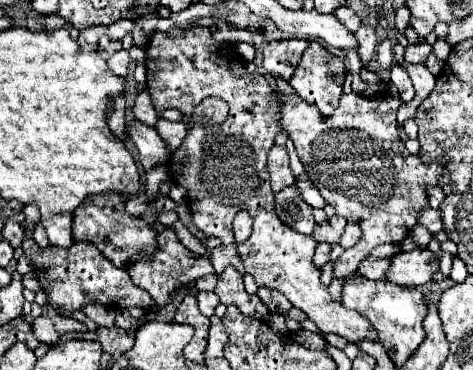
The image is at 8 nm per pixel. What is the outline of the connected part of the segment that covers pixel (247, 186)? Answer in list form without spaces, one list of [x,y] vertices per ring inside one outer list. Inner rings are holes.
[[[196,25],[188,31],[170,29],[156,33],[148,41],[146,69],[146,85],[154,109],[158,113],[176,109],[182,113],[182,121],[190,125],[182,145],[166,167],[170,179],[188,191],[194,225],[204,235],[218,237],[224,245],[230,245],[234,243],[234,215],[248,211],[254,219],[254,229],[248,241],[238,243],[238,253],[242,255],[246,273],[256,279],[256,285],[280,291],[292,307],[302,309],[324,335],[334,333],[356,345],[362,339],[376,343],[378,337],[370,321],[332,301],[328,289],[320,283],[320,269],[312,263],[316,249],[314,237],[286,227],[274,213],[274,193],[270,189],[266,157],[280,133],[280,107],[266,77],[248,73],[234,45],[214,41],[210,29],[204,25]],[[210,95],[218,95],[228,103],[230,113],[226,121],[220,125],[192,125],[194,107]]]

